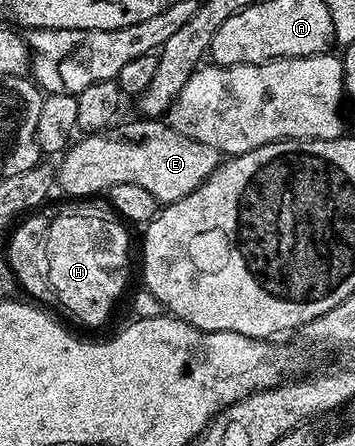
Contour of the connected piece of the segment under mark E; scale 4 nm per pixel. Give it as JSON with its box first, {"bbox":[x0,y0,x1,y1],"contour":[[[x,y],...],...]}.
{"bbox":[55,117,222,205],"contour":[[[136,117],[133,123],[124,123],[121,127],[112,125],[103,133],[88,133],[84,140],[73,142],[68,150],[63,152],[58,166],[55,168],[55,186],[68,195],[96,195],[107,193],[114,185],[138,185],[153,195],[157,204],[167,205],[194,193],[198,185],[214,173],[214,169],[222,162],[220,152],[210,145],[202,145],[202,141],[194,141],[190,137],[182,137],[167,122],[156,117]]]}

